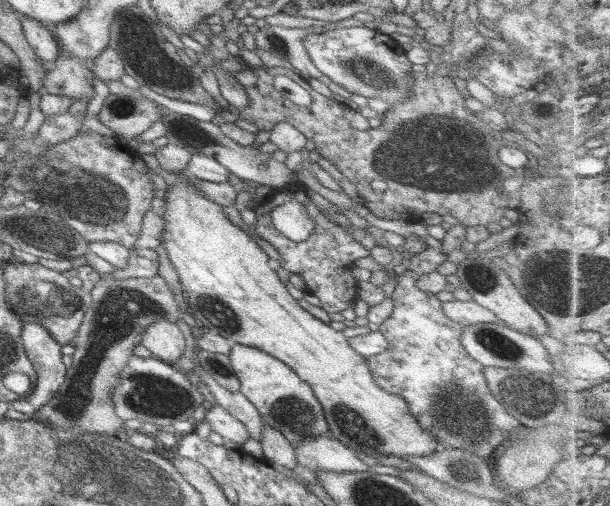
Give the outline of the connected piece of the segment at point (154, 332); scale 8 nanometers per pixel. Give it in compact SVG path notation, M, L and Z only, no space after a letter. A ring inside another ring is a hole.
M156 319L152 324L147 324L139 336L139 344L142 344L150 354L159 361L171 365L177 362L184 350L184 337L178 329L176 323L167 321L166 319Z

